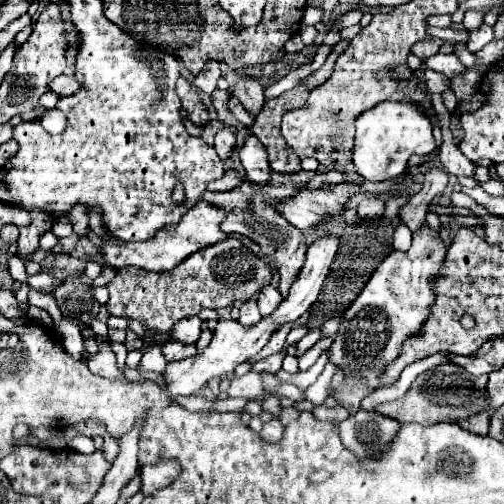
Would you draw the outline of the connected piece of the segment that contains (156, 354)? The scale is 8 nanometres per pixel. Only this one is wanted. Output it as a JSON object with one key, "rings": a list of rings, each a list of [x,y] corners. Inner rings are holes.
{"rings":[[[150,346],[148,352],[146,352],[146,354],[142,356],[142,360],[140,360],[140,368],[142,368],[142,370],[148,370],[148,372],[158,372],[158,374],[162,374],[164,366],[166,366],[166,360],[164,360],[164,356],[162,356],[162,352],[160,352],[160,346]]]}

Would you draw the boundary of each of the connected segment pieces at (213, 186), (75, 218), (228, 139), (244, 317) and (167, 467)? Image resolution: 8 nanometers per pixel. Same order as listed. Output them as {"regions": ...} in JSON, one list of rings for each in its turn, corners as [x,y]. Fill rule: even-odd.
{"regions":[[[[228,170],[218,182],[210,182],[210,192],[226,192],[240,184],[240,176],[236,170]]],[[[74,206],[72,212],[70,212],[70,222],[72,222],[72,228],[74,232],[84,232],[88,228],[88,218],[86,218],[86,210],[82,210],[84,206]]],[[[222,128],[222,130],[216,134],[214,148],[216,148],[220,160],[228,160],[228,158],[232,156],[232,152],[236,150],[236,138],[234,138],[234,134],[232,134],[228,128]]],[[[254,300],[244,302],[244,304],[240,306],[240,318],[238,318],[238,322],[240,322],[242,326],[254,326],[254,324],[258,324],[258,322],[260,322],[258,306],[256,306],[256,302],[254,302]]],[[[158,462],[158,466],[144,466],[140,470],[140,494],[150,496],[154,494],[158,488],[168,486],[176,476],[178,476],[178,462]]]]}

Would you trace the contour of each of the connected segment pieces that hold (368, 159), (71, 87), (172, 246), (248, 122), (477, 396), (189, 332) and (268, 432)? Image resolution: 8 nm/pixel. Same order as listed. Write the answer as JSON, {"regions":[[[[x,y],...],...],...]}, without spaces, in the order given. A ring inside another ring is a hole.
{"regions":[[[[380,102],[372,110],[356,118],[354,138],[354,166],[358,174],[372,182],[394,180],[406,172],[412,154],[426,156],[436,148],[430,120],[412,104],[402,102]]],[[[58,76],[48,86],[50,86],[50,92],[54,92],[58,96],[70,96],[70,94],[78,92],[78,82],[74,76]]],[[[202,200],[202,202],[198,202],[198,206],[194,206],[194,210],[190,210],[190,214],[186,214],[186,218],[182,218],[182,222],[178,226],[174,226],[174,230],[162,230],[162,234],[158,234],[158,238],[154,238],[154,242],[118,242],[110,232],[106,232],[108,236],[104,238],[102,254],[104,254],[106,264],[116,270],[126,268],[126,266],[138,266],[138,268],[152,270],[152,272],[174,270],[190,254],[194,254],[206,246],[214,246],[228,238],[228,234],[220,228],[224,218],[226,218],[224,208],[218,208],[218,206]]],[[[230,96],[230,100],[228,100],[228,110],[230,110],[230,112],[232,112],[232,114],[234,114],[246,128],[252,126],[252,122],[254,122],[252,116],[244,110],[244,106],[240,104],[240,100],[238,100],[236,96]]],[[[442,364],[434,366],[426,372],[422,372],[414,384],[410,386],[408,394],[394,400],[376,406],[376,412],[394,418],[402,424],[406,422],[418,422],[418,424],[438,424],[438,422],[458,422],[462,418],[468,418],[470,414],[478,414],[482,410],[488,410],[488,396],[486,396],[486,384],[488,376],[474,376],[454,364]]],[[[198,316],[194,318],[186,318],[182,322],[178,322],[178,326],[174,326],[174,330],[170,332],[174,340],[182,342],[182,344],[196,344],[202,332],[202,320]]],[[[272,418],[270,422],[266,422],[264,428],[262,428],[262,432],[260,432],[260,436],[266,442],[280,442],[282,434],[284,434],[284,424],[278,418]]]]}

